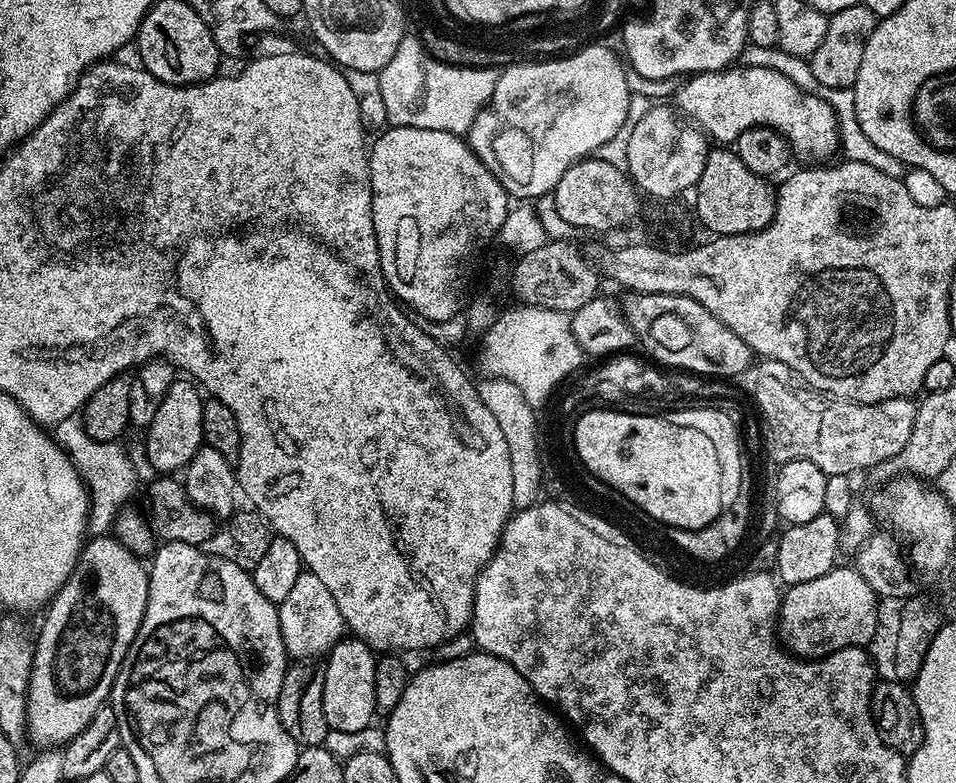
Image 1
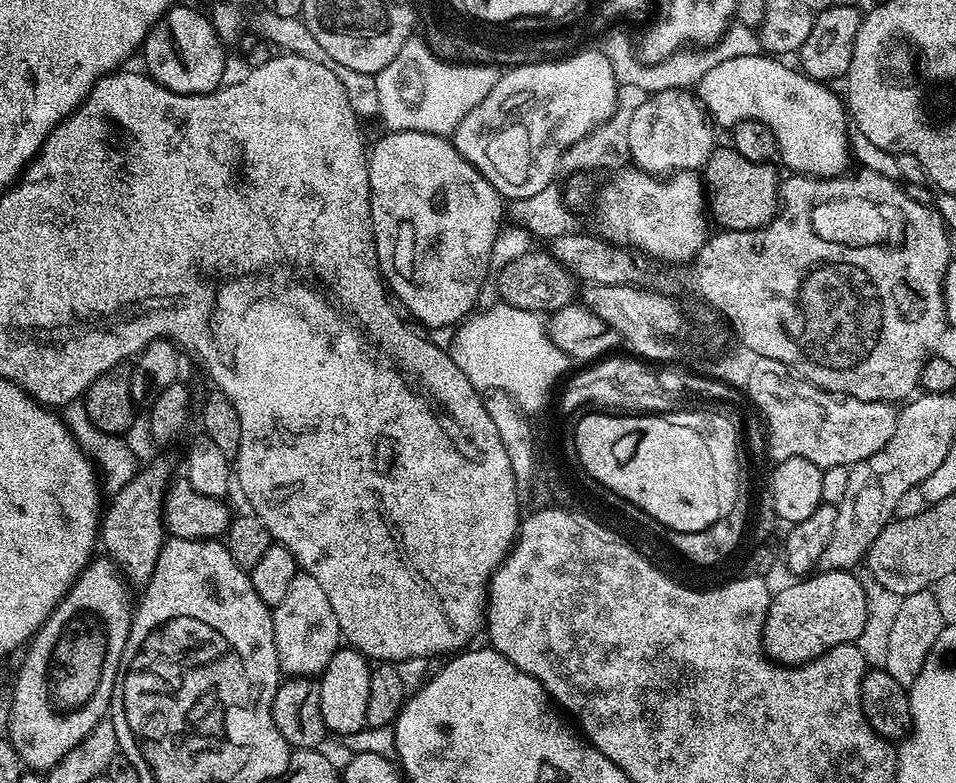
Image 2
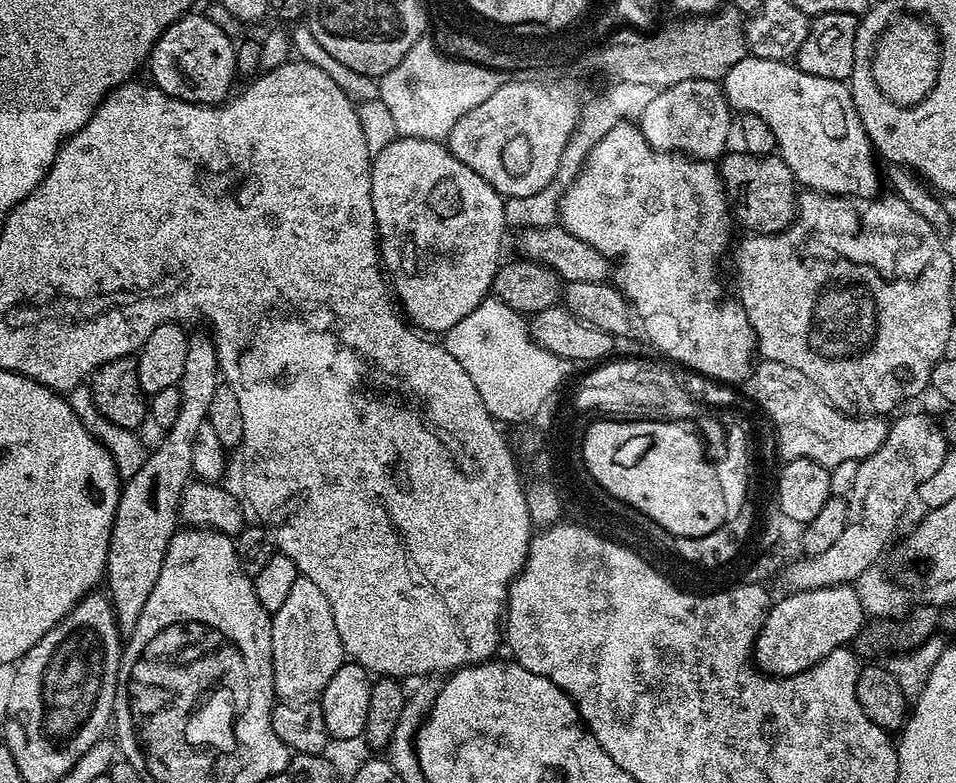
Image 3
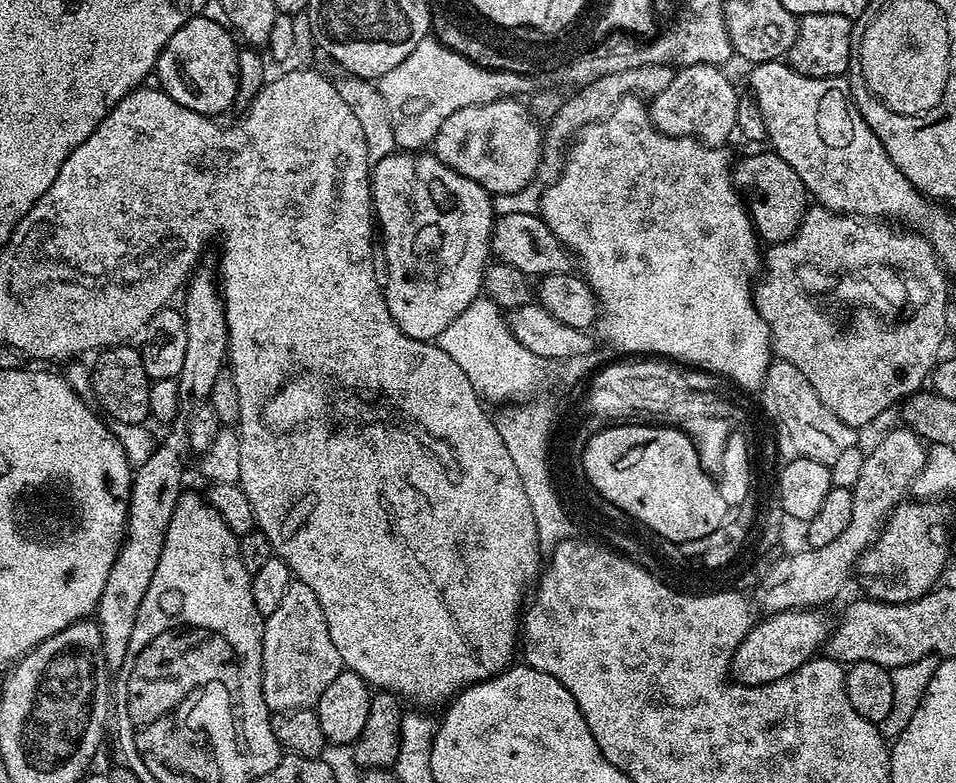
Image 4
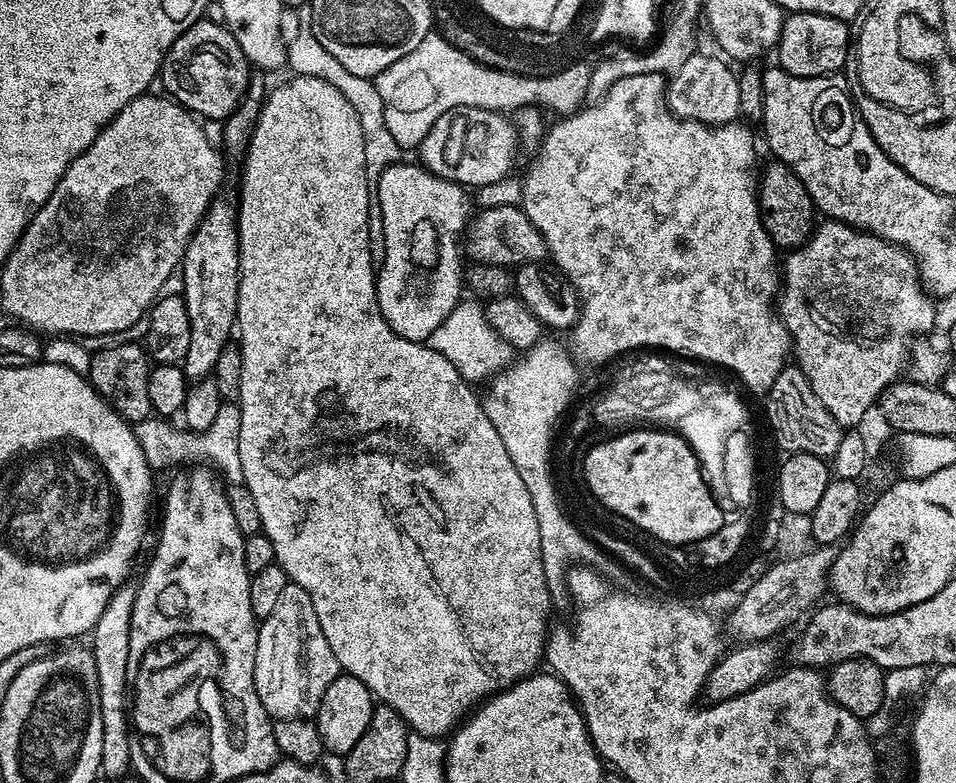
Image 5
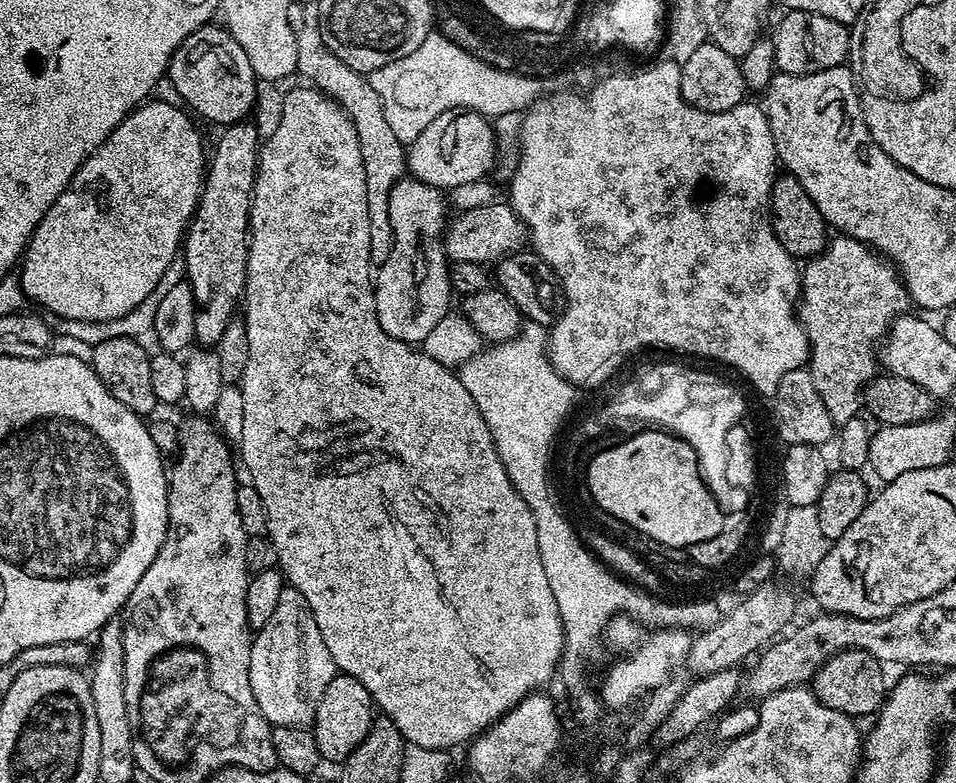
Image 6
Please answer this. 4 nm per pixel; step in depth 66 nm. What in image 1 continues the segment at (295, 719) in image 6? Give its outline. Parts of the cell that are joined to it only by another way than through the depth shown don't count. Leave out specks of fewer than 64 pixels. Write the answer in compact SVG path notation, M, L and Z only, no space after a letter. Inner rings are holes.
M303 571L294 582L294 590L280 605L280 629L282 642L289 657L296 662L308 662L311 656L323 657L345 635L346 625L338 610L338 602L334 602L334 594L326 590L326 585L313 572Z

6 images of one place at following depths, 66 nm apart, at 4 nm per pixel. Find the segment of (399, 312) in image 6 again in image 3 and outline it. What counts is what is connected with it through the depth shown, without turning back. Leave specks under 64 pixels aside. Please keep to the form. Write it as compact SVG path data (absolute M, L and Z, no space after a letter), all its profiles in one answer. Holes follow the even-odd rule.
M400 136L390 142L386 150L375 153L370 171L378 247L390 277L391 291L403 315L421 333L445 334L492 291L492 279L502 263L500 243L506 233L505 197L496 192L486 178L474 174L466 162L458 162L450 149L438 140Z

